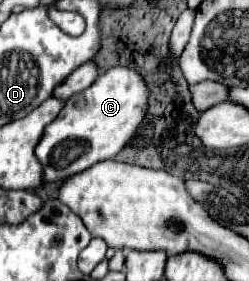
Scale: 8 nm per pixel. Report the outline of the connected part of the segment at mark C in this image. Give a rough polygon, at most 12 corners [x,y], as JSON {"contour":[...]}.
{"contour":[[119,66],[65,102],[35,148],[43,182],[111,160],[149,88]]}

